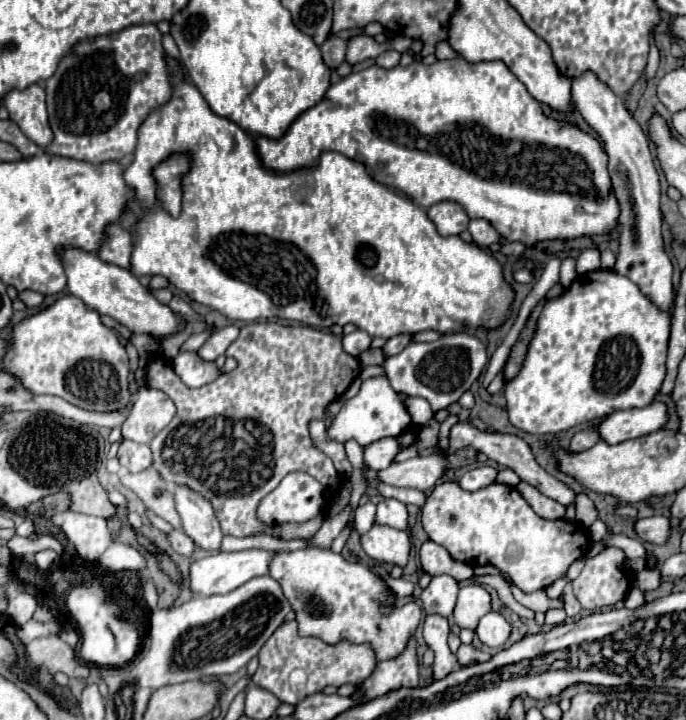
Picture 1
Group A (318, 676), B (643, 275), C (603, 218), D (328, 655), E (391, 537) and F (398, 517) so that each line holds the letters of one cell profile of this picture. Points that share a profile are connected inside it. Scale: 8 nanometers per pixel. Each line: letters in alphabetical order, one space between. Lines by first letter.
A D
B
C
E
F

